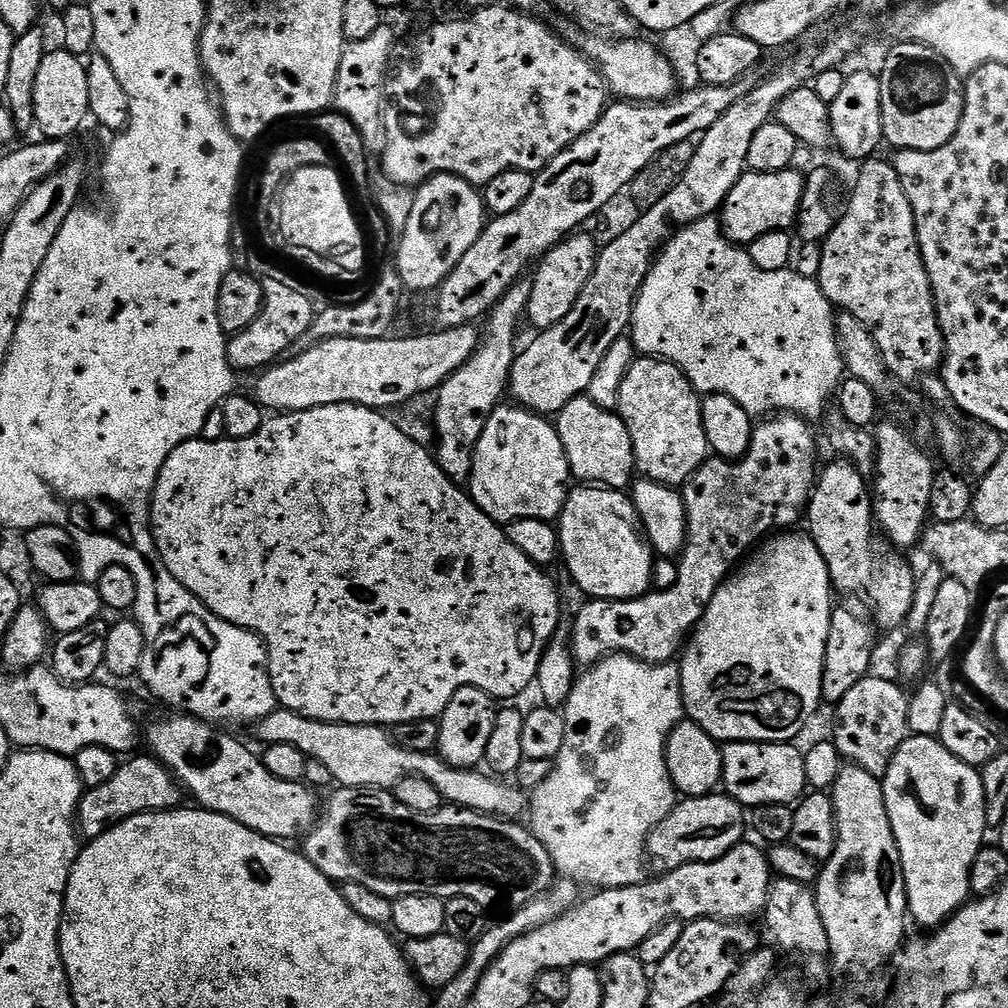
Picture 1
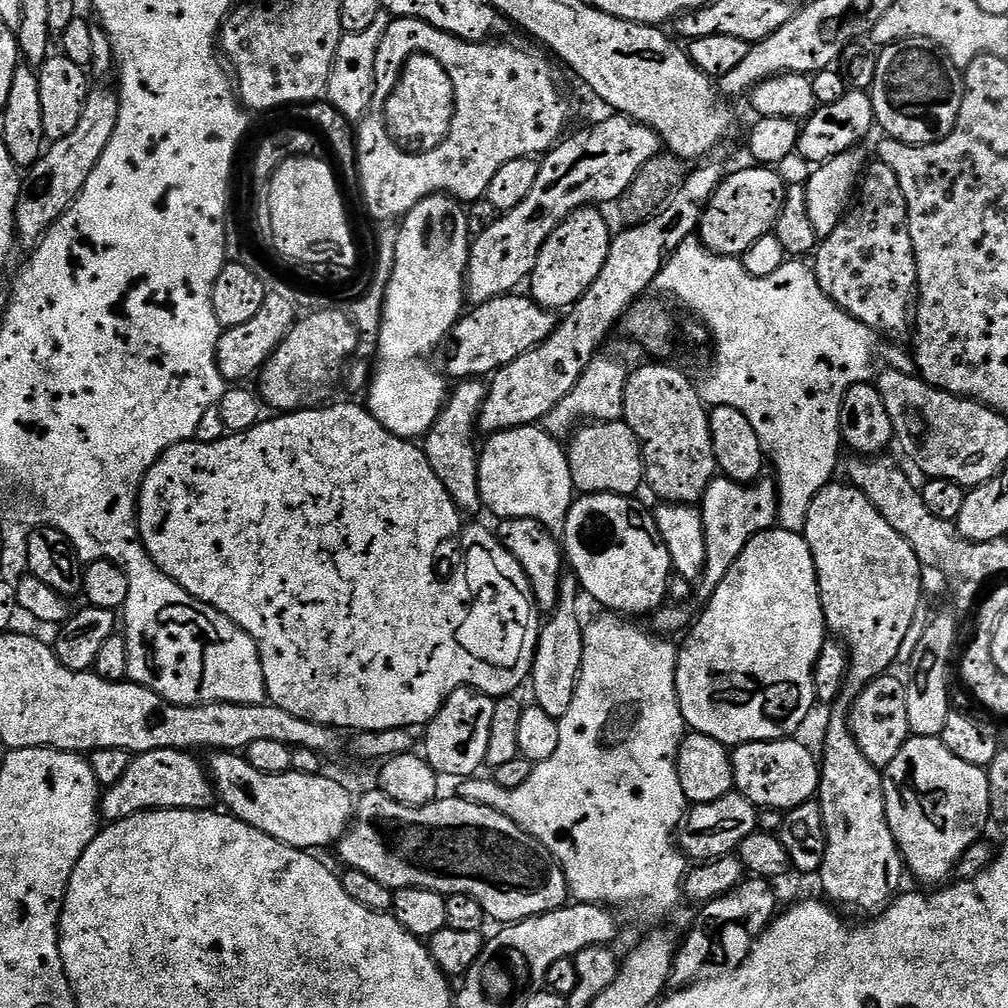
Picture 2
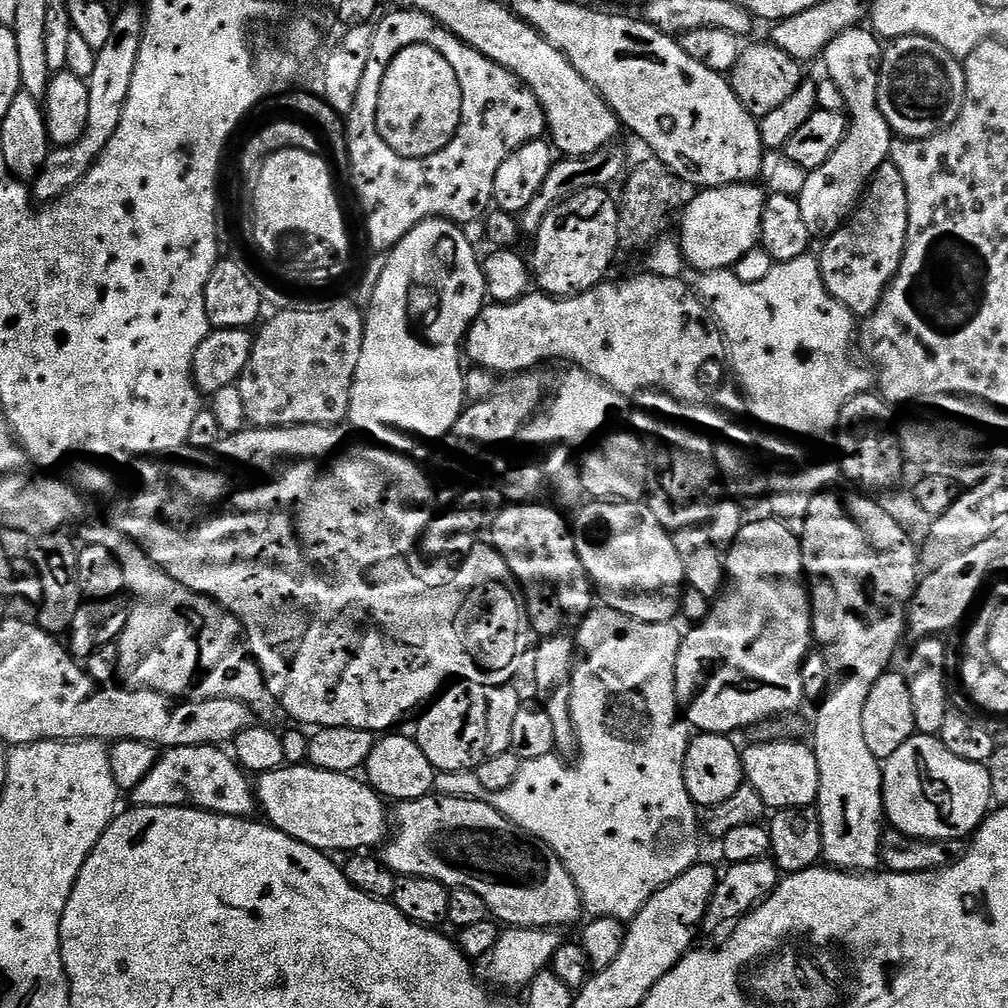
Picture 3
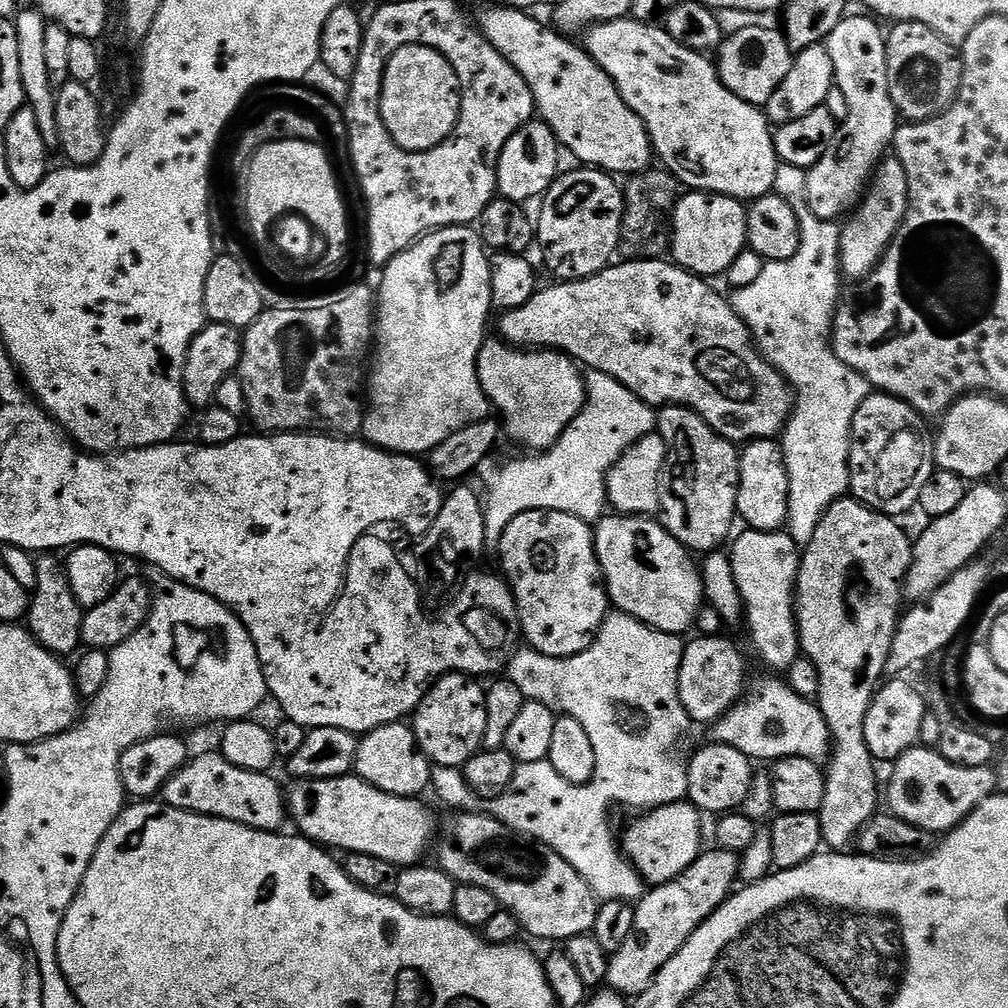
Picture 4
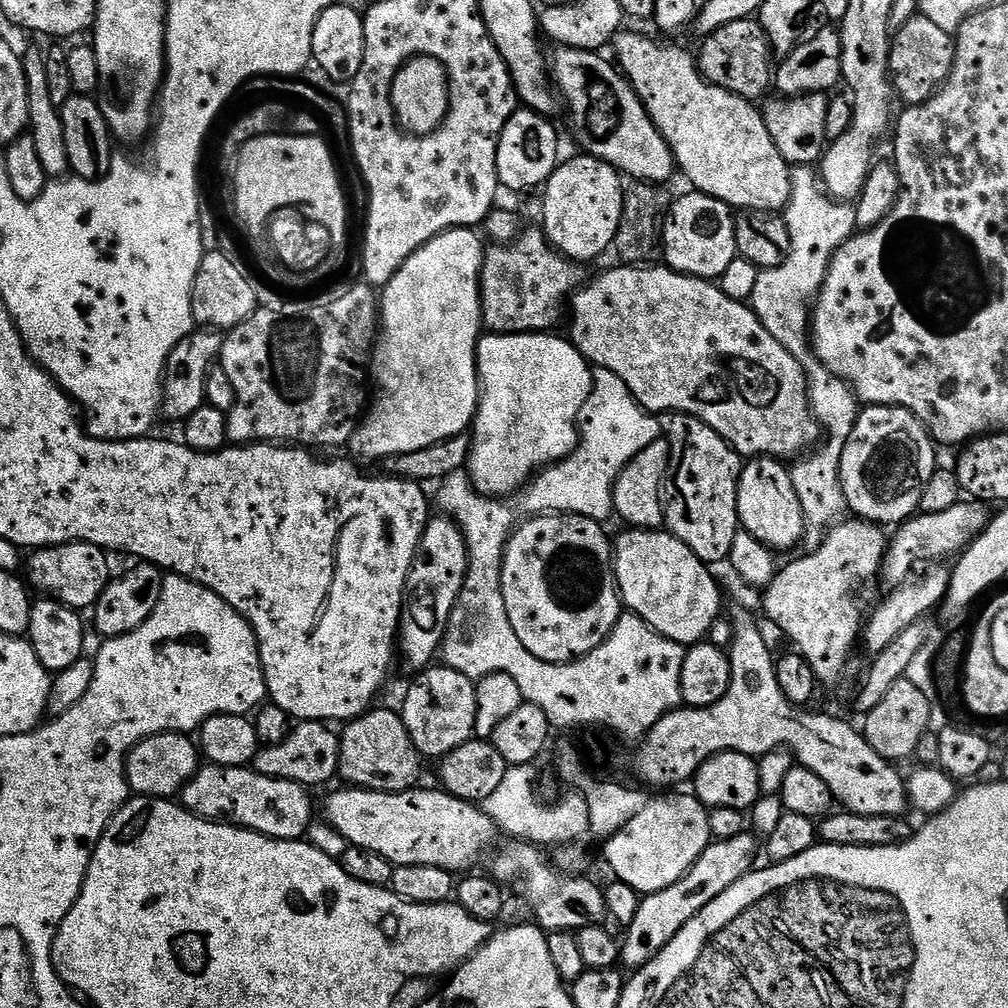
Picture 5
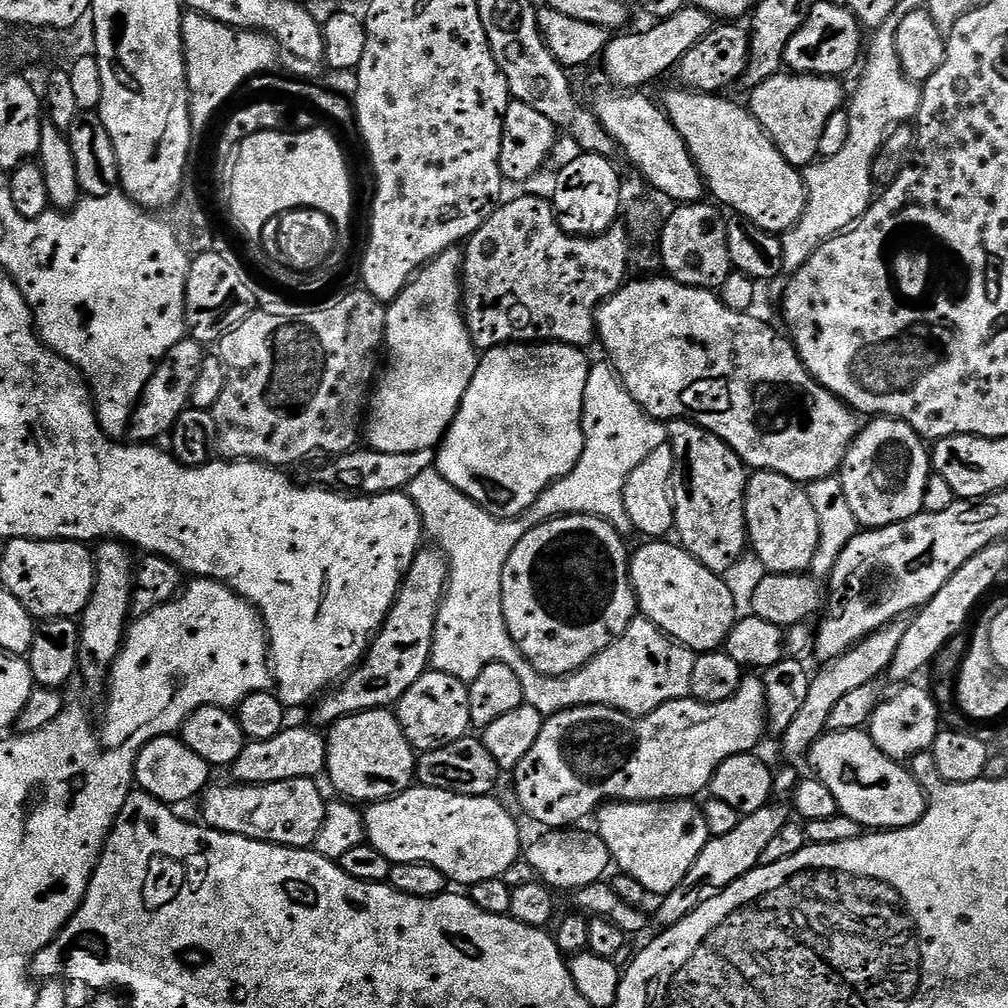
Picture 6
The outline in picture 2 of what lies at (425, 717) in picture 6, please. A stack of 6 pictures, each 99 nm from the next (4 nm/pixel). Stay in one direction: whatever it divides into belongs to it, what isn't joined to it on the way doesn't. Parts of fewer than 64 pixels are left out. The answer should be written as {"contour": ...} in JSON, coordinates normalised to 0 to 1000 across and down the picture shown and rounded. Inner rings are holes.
{"contour":[[[455,683],[450,685],[442,692],[438,704],[435,704],[428,716],[419,726],[419,749],[424,754],[425,759],[433,765],[434,770],[443,772],[443,770],[456,770],[455,772],[468,772],[473,769],[476,761],[481,761],[486,744],[486,720],[490,717],[492,707],[492,694],[484,690],[481,687],[473,687],[470,683]]]}

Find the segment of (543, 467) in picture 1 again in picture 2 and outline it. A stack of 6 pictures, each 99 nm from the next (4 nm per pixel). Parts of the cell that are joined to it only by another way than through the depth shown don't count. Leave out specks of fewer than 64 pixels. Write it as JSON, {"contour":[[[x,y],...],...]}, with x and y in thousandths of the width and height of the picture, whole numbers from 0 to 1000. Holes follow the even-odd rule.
{"contour":[[[533,422],[487,430],[481,437],[474,458],[479,503],[496,516],[526,512],[549,531],[559,531],[571,492],[561,443]]]}

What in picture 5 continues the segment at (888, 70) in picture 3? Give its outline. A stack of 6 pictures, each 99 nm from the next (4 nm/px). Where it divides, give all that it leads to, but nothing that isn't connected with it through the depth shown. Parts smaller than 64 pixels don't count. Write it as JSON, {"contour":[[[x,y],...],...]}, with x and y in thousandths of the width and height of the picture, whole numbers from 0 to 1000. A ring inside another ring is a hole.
{"contour":[[[905,16],[901,22],[888,29],[881,49],[881,69],[887,91],[901,105],[917,103],[933,89],[940,79],[946,65],[948,41],[945,33],[934,30],[923,18]]]}

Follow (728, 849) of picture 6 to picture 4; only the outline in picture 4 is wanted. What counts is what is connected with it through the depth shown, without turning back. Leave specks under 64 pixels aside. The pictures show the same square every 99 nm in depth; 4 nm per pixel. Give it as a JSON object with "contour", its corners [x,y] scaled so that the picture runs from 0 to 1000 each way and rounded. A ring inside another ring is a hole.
{"contour":[[[695,844],[691,853],[675,869],[640,884],[630,898],[629,928],[613,943],[606,945],[603,954],[602,979],[620,990],[630,990],[647,977],[655,960],[673,944],[688,927],[694,916],[727,884],[726,876],[736,865],[736,853],[729,845]]]}

